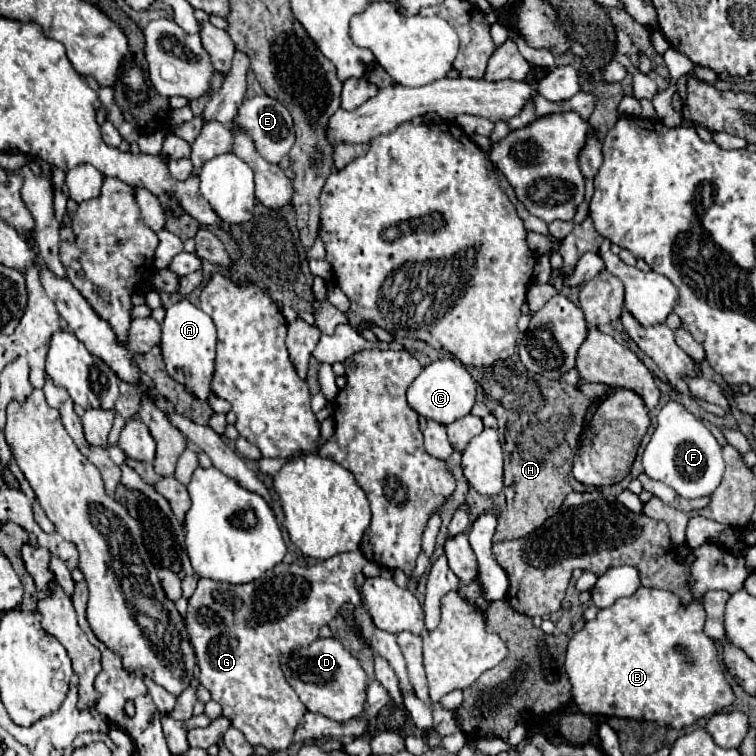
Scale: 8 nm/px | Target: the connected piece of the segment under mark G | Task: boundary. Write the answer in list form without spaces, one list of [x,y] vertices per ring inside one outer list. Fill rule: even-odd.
[[[342,552],[336,554],[316,566],[298,566],[298,564],[278,564],[274,570],[268,570],[258,582],[248,582],[242,586],[226,586],[220,582],[210,582],[202,578],[198,582],[196,592],[188,598],[186,612],[186,628],[192,640],[192,646],[198,656],[200,666],[200,684],[210,692],[212,700],[222,706],[222,718],[228,718],[236,730],[240,730],[252,746],[262,744],[268,750],[286,750],[292,744],[292,734],[306,714],[306,706],[296,696],[294,688],[286,682],[280,656],[286,652],[294,652],[302,646],[310,646],[318,638],[318,628],[328,624],[336,616],[346,616],[344,606],[354,604],[352,618],[348,618],[354,626],[360,628],[362,638],[370,642],[372,650],[378,656],[384,656],[394,668],[400,686],[412,690],[410,680],[406,678],[406,662],[396,644],[396,636],[388,634],[372,624],[368,610],[362,606],[362,594],[356,586],[356,574],[362,572],[366,558],[362,552]]]

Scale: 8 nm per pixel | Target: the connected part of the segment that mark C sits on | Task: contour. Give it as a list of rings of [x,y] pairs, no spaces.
[[[442,358],[426,366],[420,376],[408,388],[408,406],[422,418],[434,420],[438,424],[452,424],[466,414],[470,414],[476,398],[476,384],[472,376],[464,370],[464,366],[456,364],[452,358]]]

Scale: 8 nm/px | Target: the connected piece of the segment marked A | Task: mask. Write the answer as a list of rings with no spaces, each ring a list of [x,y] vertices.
[[[180,300],[166,308],[166,316],[162,320],[160,350],[170,378],[180,382],[196,398],[206,400],[216,414],[226,414],[230,410],[230,404],[224,398],[218,398],[212,390],[216,362],[216,326],[208,314],[204,314],[198,306],[190,304],[188,300]]]

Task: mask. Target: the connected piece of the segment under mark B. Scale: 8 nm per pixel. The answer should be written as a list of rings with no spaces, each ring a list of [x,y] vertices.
[[[638,588],[630,598],[618,598],[612,606],[584,624],[566,650],[566,672],[574,702],[584,714],[602,714],[634,720],[652,720],[670,728],[686,728],[696,720],[722,712],[732,706],[734,692],[720,666],[716,642],[704,634],[704,606],[692,600],[688,606],[670,590]]]

